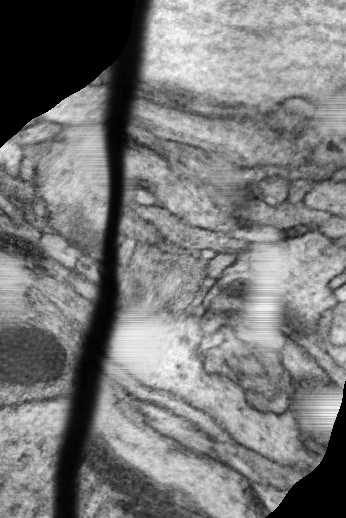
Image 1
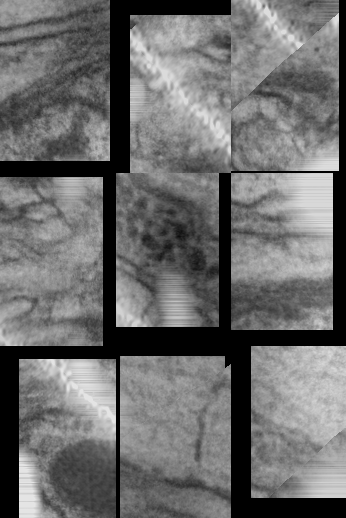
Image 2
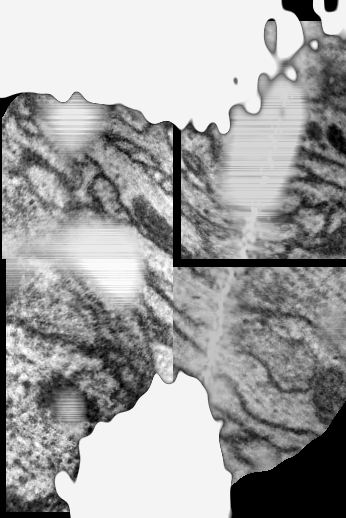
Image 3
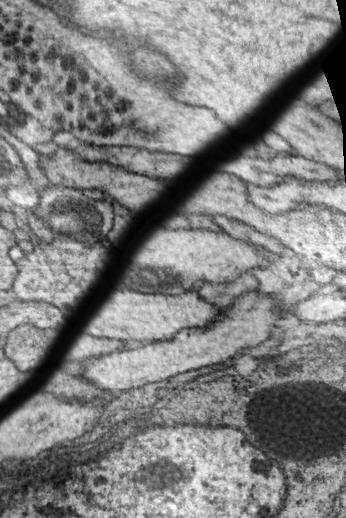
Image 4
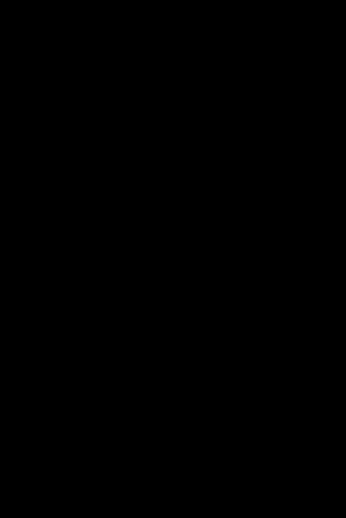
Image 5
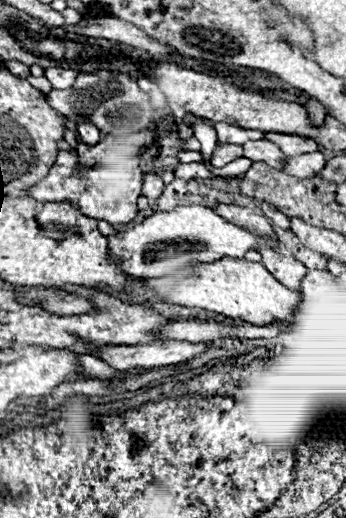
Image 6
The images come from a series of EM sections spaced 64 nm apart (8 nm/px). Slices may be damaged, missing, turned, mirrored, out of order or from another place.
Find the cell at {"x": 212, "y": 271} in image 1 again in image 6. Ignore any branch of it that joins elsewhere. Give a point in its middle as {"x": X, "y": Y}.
{"x": 153, "y": 185}

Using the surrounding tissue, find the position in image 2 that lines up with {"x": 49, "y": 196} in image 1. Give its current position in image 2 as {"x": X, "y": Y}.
{"x": 90, "y": 260}

